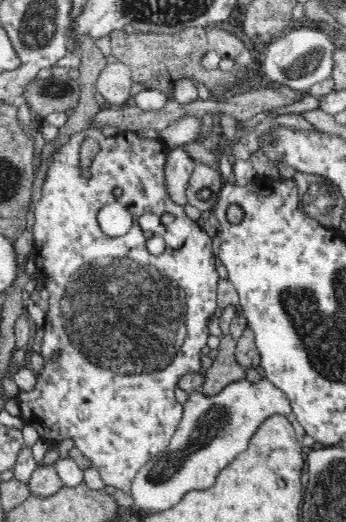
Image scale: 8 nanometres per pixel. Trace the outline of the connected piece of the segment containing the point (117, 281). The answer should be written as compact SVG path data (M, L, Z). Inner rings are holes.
M87 129L81 133L71 135L69 143L65 143L63 147L59 147L49 163L47 169L47 177L43 181L41 187L41 199L37 201L31 209L34 213L34 263L36 265L37 275L43 281L44 287L49 292L48 309L45 311L44 321L44 336L42 339L42 348L40 354L44 358L43 369L40 377L37 378L37 385L33 391L19 392L17 401L20 404L20 416L22 422L26 425L33 425L37 430L39 437L43 438L47 443L55 443L57 445L65 445L65 438L71 437L73 445L91 461L95 469L99 471L101 479L105 485L111 485L115 489L121 489L125 493L130 493L131 482L135 474L161 450L165 450L170 443L171 436L175 433L176 424L179 423L182 415L182 405L177 401L174 390L178 386L178 379L183 375L191 372L199 372L201 369L201 349L207 345L209 330L207 329L207 321L217 309L217 284L220 280L217 271L215 270L216 257L212 253L212 239L198 224L193 225L190 231L190 238L187 238L185 245L179 249L165 249L165 253L161 255L151 255L147 249L147 241L145 233L139 226L139 216L143 213L155 213L161 216L163 213L172 213L173 215L183 215L185 211L183 206L175 203L170 198L170 187L166 181L166 164L167 153L166 143L162 139L143 139L139 137L137 131L121 131L115 137L105 137L105 133L101 133L96 129ZM87 138L97 140L99 151L97 156L91 161L91 167L83 173L81 167L80 146ZM111 202L123 203L132 215L132 226L130 230L122 235L122 237L108 237L106 233L101 231L98 224L97 212L101 207ZM58 353L58 356L53 360L51 355Z

